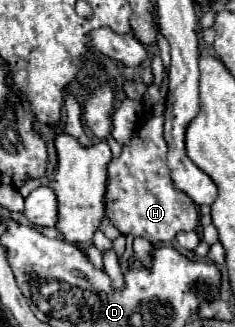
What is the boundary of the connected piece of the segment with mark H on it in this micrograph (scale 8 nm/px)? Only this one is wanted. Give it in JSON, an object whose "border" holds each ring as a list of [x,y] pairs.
{"border":[[[158,104],[152,110],[148,110],[144,126],[140,126],[132,142],[122,148],[120,158],[114,158],[110,162],[110,184],[106,190],[106,216],[116,224],[116,228],[124,236],[142,236],[150,240],[152,246],[172,242],[182,230],[196,230],[200,218],[198,206],[184,192],[172,186],[170,170],[166,166],[168,146],[162,138],[162,130],[164,106]]]}

